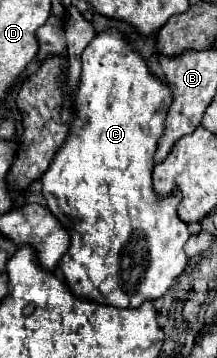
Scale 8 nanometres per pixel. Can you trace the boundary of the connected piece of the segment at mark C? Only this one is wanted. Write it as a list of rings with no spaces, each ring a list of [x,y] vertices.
[[[115,29],[99,33],[83,51],[81,61],[83,71],[71,107],[73,121],[69,125],[69,135],[41,177],[41,191],[47,201],[45,207],[65,225],[71,237],[69,249],[59,259],[57,267],[75,297],[119,309],[137,309],[145,301],[163,297],[189,261],[183,249],[189,239],[187,223],[179,221],[175,213],[179,193],[159,199],[151,189],[153,153],[163,133],[171,91],[151,75],[141,55]]]

